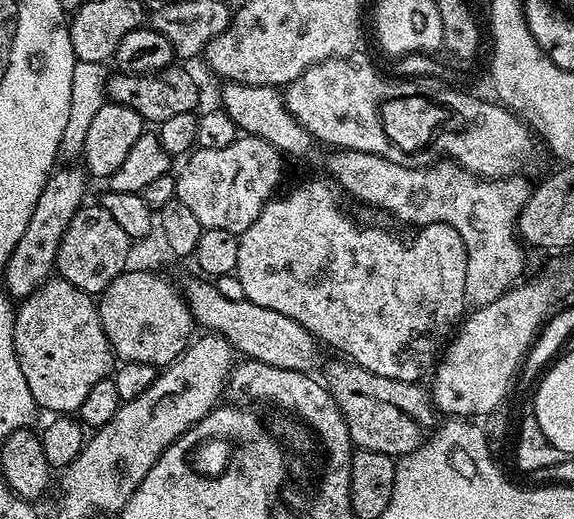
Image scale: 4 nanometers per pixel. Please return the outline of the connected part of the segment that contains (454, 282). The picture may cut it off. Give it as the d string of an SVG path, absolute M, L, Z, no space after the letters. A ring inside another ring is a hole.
M328 178L325 179L309 179L306 183L291 188L286 195L278 194L270 199L269 204L259 213L259 217L255 217L255 221L251 221L248 229L239 236L237 240L239 261L235 274L239 277L239 282L243 284L245 298L255 305L263 305L263 309L275 309L275 313L283 313L283 317L291 317L291 321L299 321L299 325L303 325L303 329L310 331L326 348L327 346L334 347L337 350L334 352L340 353L346 360L359 364L371 373L379 373L379 377L391 377L395 381L407 381L408 383L424 380L425 370L427 370L427 375L430 368L438 362L447 340L454 334L455 328L467 311L467 306L465 307L467 249L463 245L463 237L459 237L457 230L446 223L432 223L420 228L414 234L417 236L410 243L404 243L399 236L392 235L391 232L384 231L381 227L364 227L363 224L356 223L341 208L342 196L338 188Z

